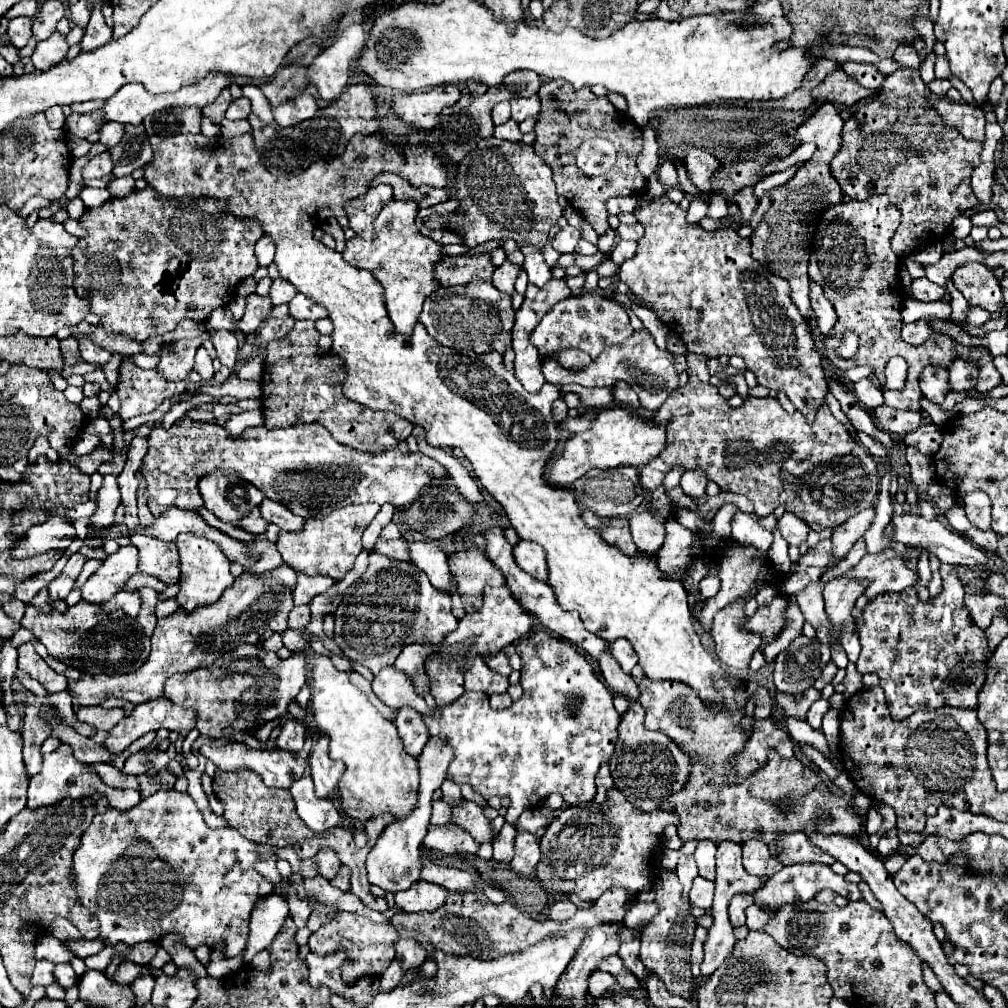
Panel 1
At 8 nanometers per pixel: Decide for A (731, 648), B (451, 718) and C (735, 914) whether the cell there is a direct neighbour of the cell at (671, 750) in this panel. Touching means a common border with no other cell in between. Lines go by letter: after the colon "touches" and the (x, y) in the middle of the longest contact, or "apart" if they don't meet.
A: apart
B: touches (616, 740)
C: apart

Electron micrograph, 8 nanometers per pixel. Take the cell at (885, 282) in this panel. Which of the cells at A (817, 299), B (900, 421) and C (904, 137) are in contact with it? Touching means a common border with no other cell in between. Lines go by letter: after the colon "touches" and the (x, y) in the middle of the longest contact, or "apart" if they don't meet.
A: touches (830, 301)
B: touches (901, 409)
C: touches (899, 217)

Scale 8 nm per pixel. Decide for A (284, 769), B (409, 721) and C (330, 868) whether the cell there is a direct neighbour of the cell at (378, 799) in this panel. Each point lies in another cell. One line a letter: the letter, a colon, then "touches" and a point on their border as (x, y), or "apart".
A: apart
B: touches (402, 742)
C: apart

